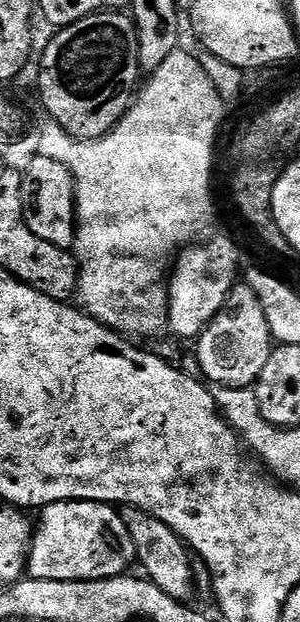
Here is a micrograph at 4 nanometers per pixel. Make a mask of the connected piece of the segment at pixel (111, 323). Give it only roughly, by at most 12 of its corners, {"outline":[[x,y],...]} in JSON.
{"outline":[[195,53],[103,137],[52,119],[75,176],[78,304],[167,329],[169,262],[211,225],[225,102]]}

